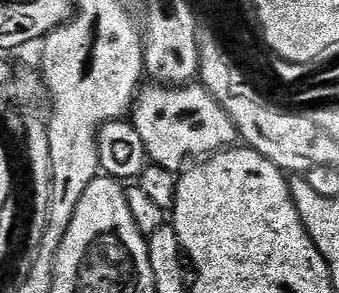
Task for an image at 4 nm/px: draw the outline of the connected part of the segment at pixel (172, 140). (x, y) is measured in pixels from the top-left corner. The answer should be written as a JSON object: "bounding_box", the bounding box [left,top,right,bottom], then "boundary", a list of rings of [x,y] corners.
{"bounding_box":[129,83,237,175],"boundary":[[[154,83],[140,88],[129,120],[134,125],[141,143],[145,143],[150,164],[165,167],[173,174],[179,175],[192,163],[206,159],[212,153],[221,153],[236,144],[237,134],[233,119],[209,95],[202,83],[180,85],[156,85]]]}

